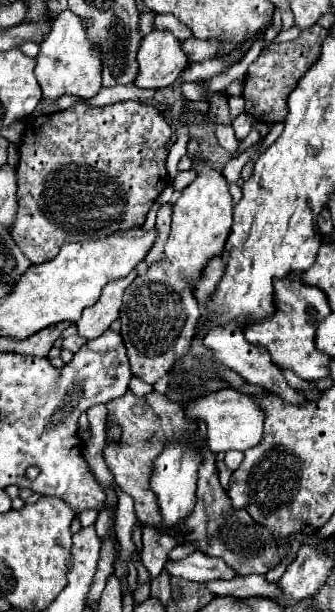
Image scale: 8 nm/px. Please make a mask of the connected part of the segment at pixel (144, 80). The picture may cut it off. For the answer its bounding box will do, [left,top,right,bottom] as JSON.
[135,29,187,89]

